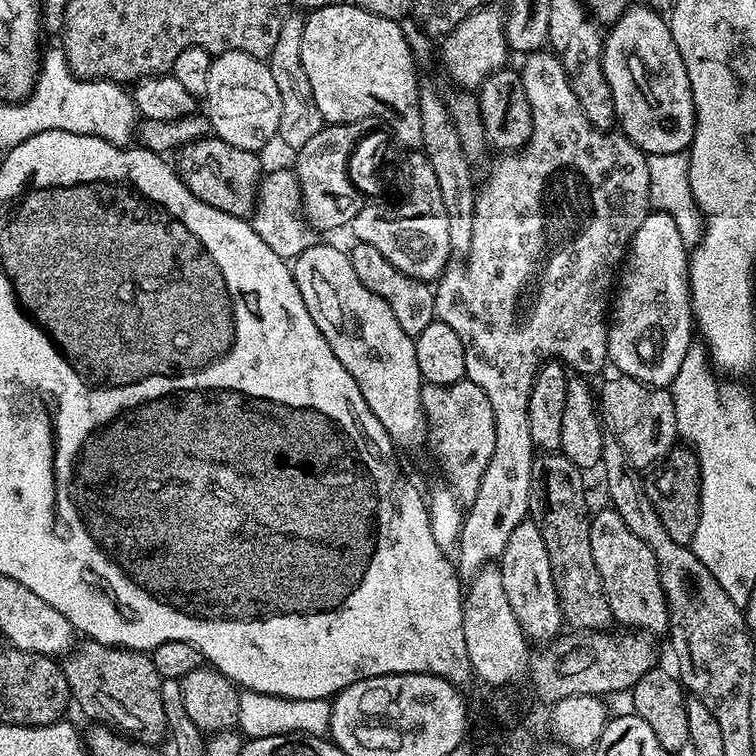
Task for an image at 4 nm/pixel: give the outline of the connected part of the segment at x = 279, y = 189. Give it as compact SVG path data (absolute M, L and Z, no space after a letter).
M291 167L276 168L269 176L268 173L261 175L260 186L256 189L256 207L250 217L250 223L258 234L258 238L262 238L262 242L266 242L266 246L270 246L274 254L278 254L278 258L289 262L295 261L296 257L301 256L311 244L317 243L318 240L317 230L305 220L301 211L300 182Z

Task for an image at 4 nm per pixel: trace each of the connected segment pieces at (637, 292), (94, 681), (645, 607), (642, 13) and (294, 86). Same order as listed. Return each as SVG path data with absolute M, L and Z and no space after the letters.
M649 211L642 226L638 226L632 236L610 304L608 358L611 367L616 367L615 371L619 375L641 380L651 388L668 388L674 382L674 374L678 374L682 367L682 358L686 358L694 343L692 295L688 289L689 255L682 234L678 234L674 218L665 212Z
M88 640L84 645L67 653L62 667L66 674L72 700L89 716L89 721L130 734L141 744L159 745L168 731L166 713L162 708L162 686L165 681L154 670L151 655L132 648L115 648Z
M604 506L600 513L591 517L590 550L594 550L594 566L598 566L598 574L602 578L604 593L612 611L613 621L628 628L637 628L640 632L649 632L652 636L664 636L668 631L668 603L658 578L658 562L654 562L654 554L638 534L633 534L630 526L622 522L622 518L611 506Z
M633 3L609 28L604 38L600 64L604 68L604 77L614 100L616 124L630 142L634 142L648 156L683 152L691 145L696 129L696 107L690 78L686 74L682 54L678 54L678 46L674 46L674 34L661 13L643 3Z
M293 14L282 22L282 31L278 33L278 42L274 42L274 50L266 57L270 74L274 74L274 82L278 86L278 95L282 98L282 118L278 133L279 143L284 143L291 150L297 150L310 142L314 134L326 127L326 121L318 110L318 102L314 102L314 90L310 90L310 78L306 78L306 70L302 67L302 30L305 17Z

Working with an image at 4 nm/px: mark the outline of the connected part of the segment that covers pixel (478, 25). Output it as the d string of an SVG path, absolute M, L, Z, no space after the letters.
M485 6L476 8L469 16L462 18L454 30L450 30L447 36L439 41L440 60L448 71L448 76L457 88L469 90L479 89L482 81L498 69L509 63L510 49L508 39L504 33L505 9Z

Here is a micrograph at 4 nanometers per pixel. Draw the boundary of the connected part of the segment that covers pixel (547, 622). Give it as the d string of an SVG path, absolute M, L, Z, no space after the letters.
M530 518L514 526L498 567L502 574L502 590L506 590L510 610L514 610L514 618L518 618L518 626L522 626L525 637L532 642L551 642L560 636L565 622L554 586L554 574L550 574L550 554L546 554L546 542L542 542L542 534Z

